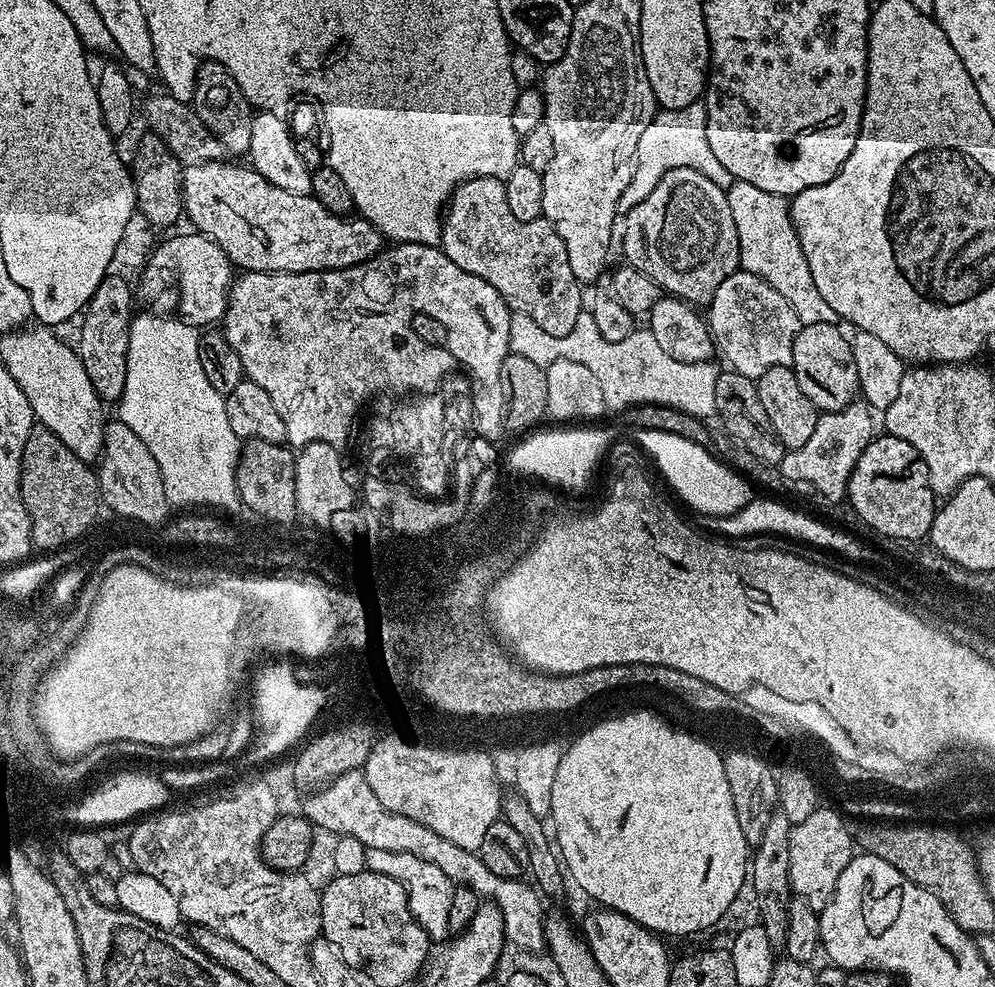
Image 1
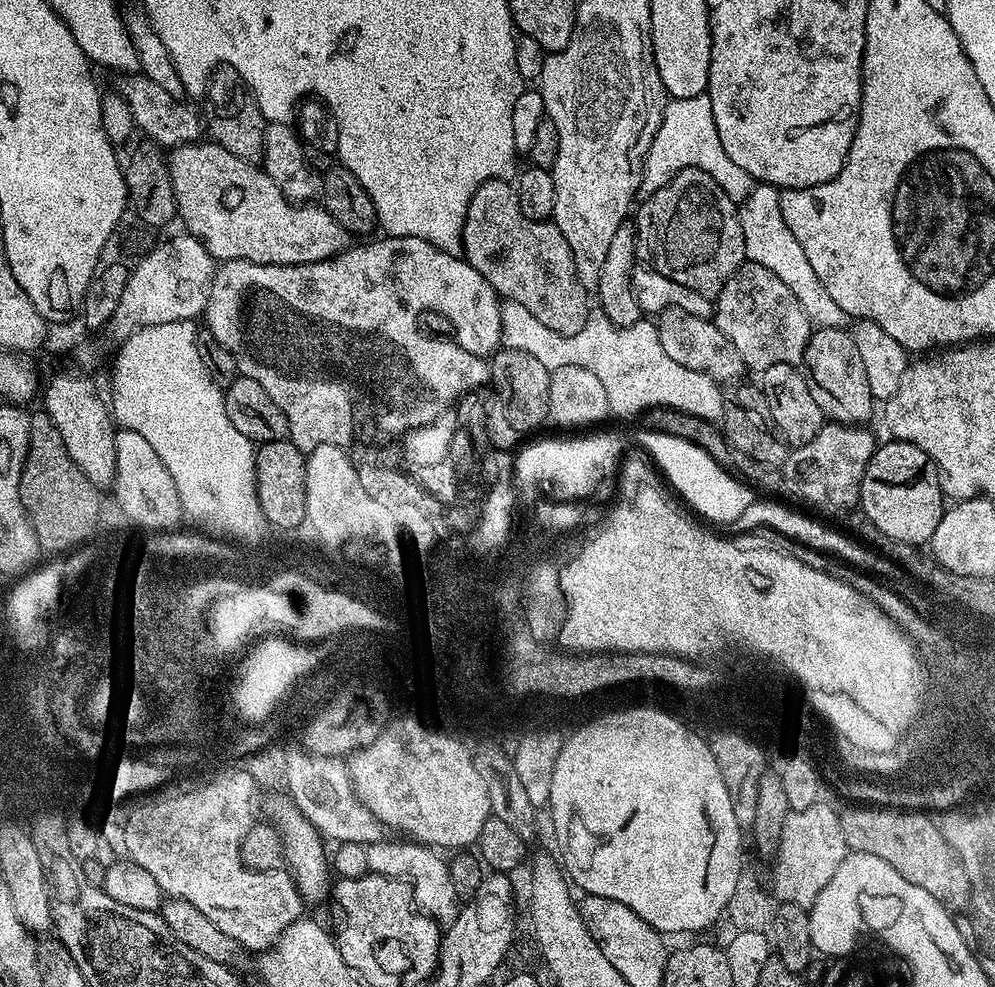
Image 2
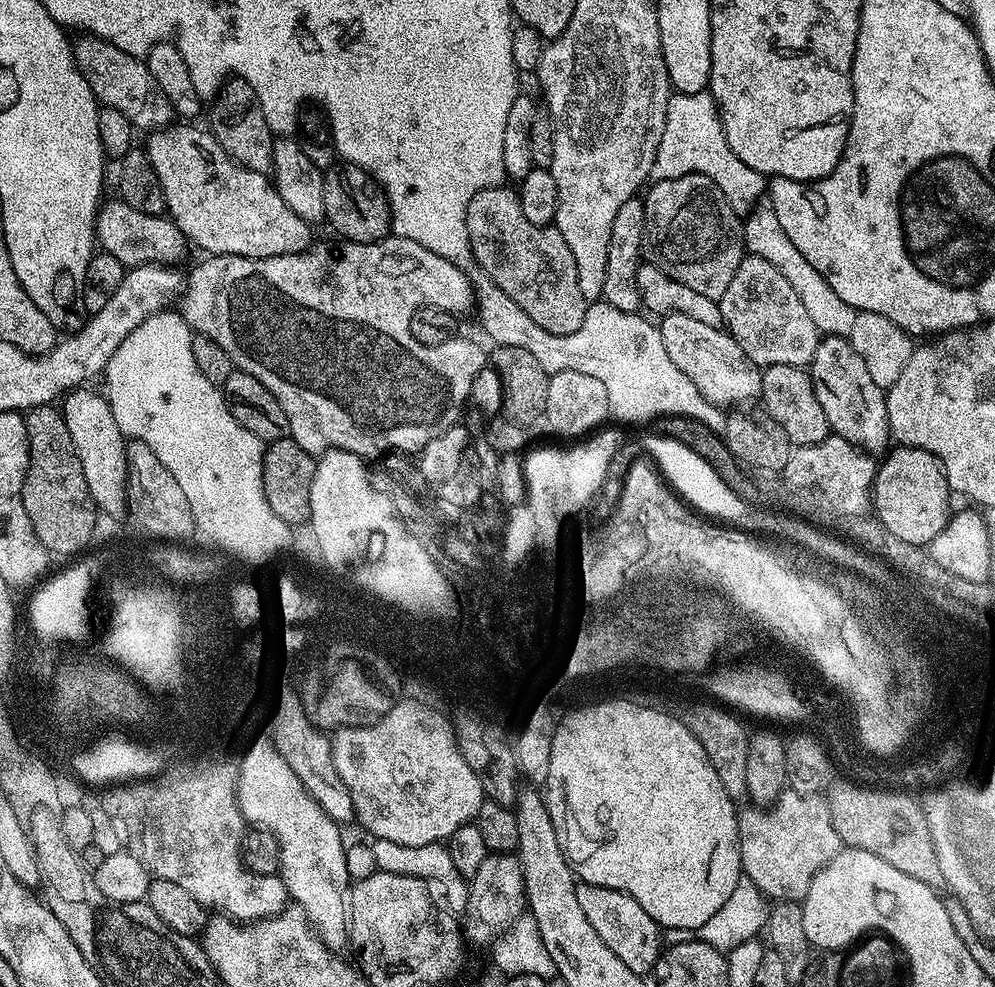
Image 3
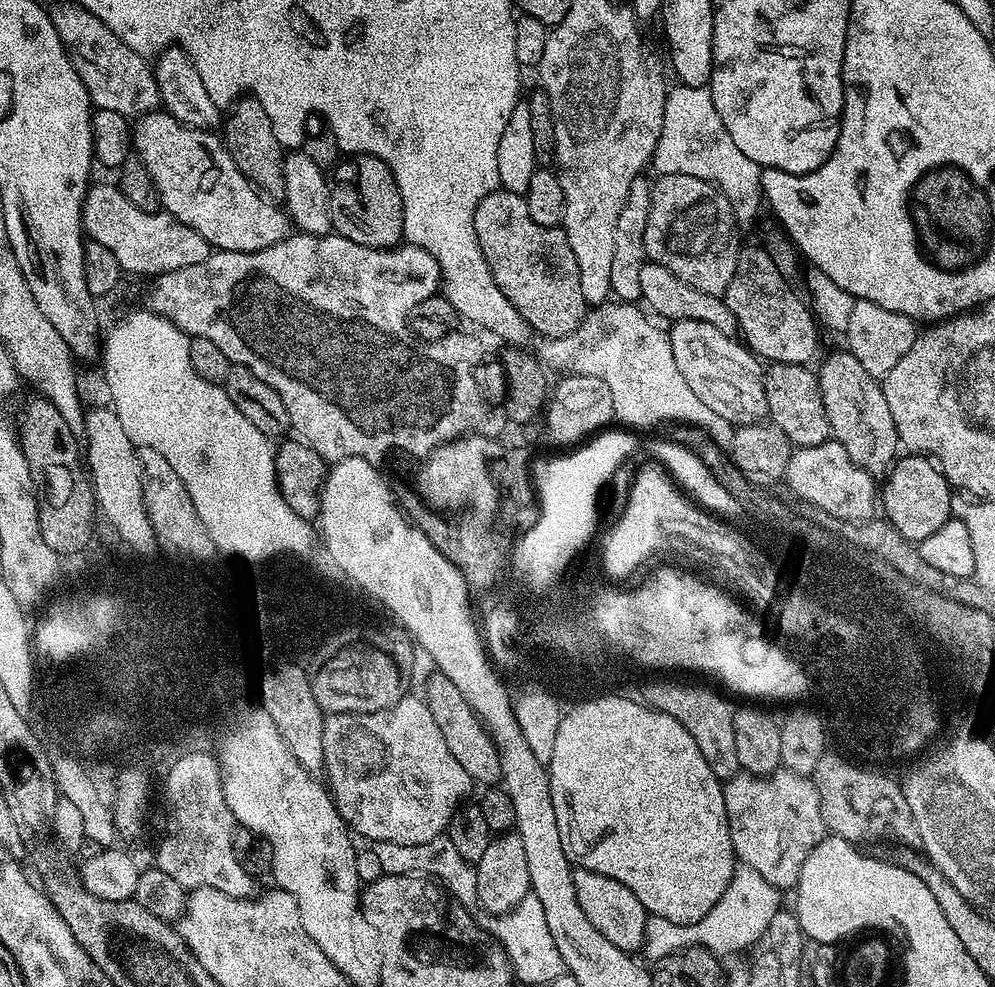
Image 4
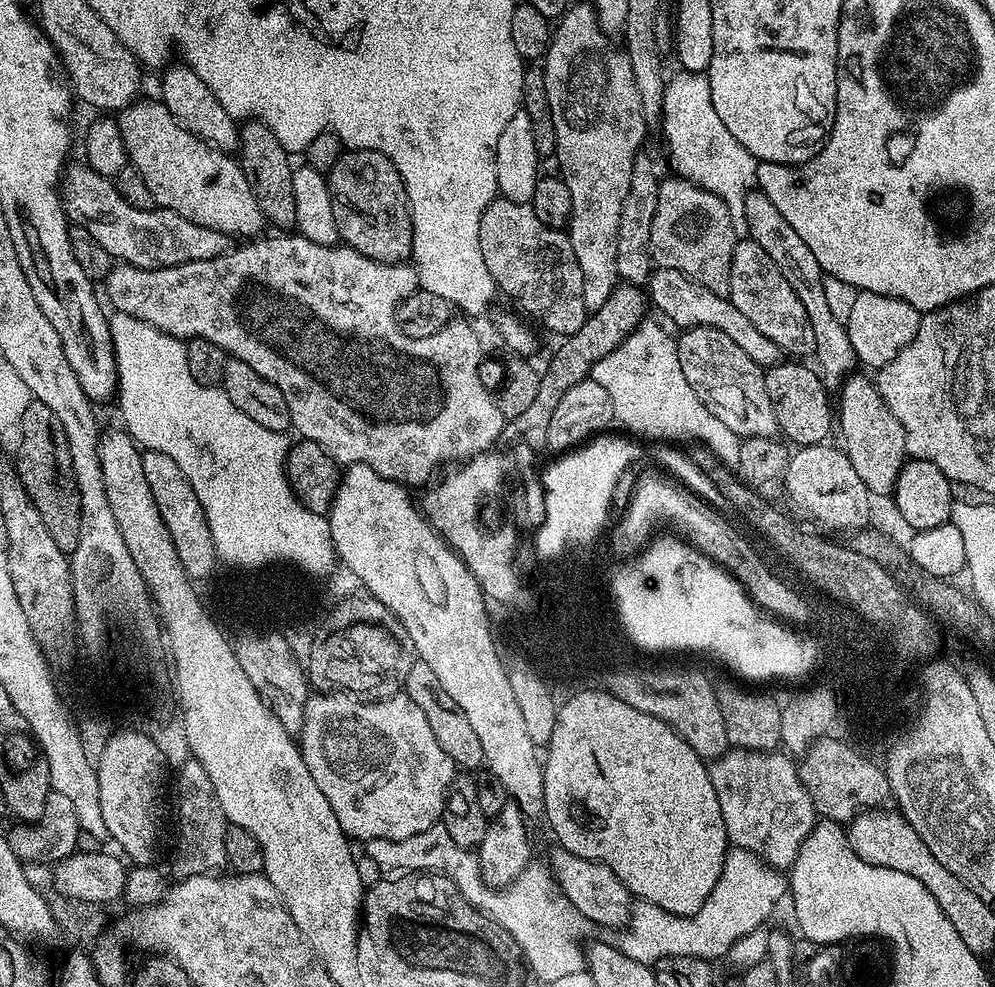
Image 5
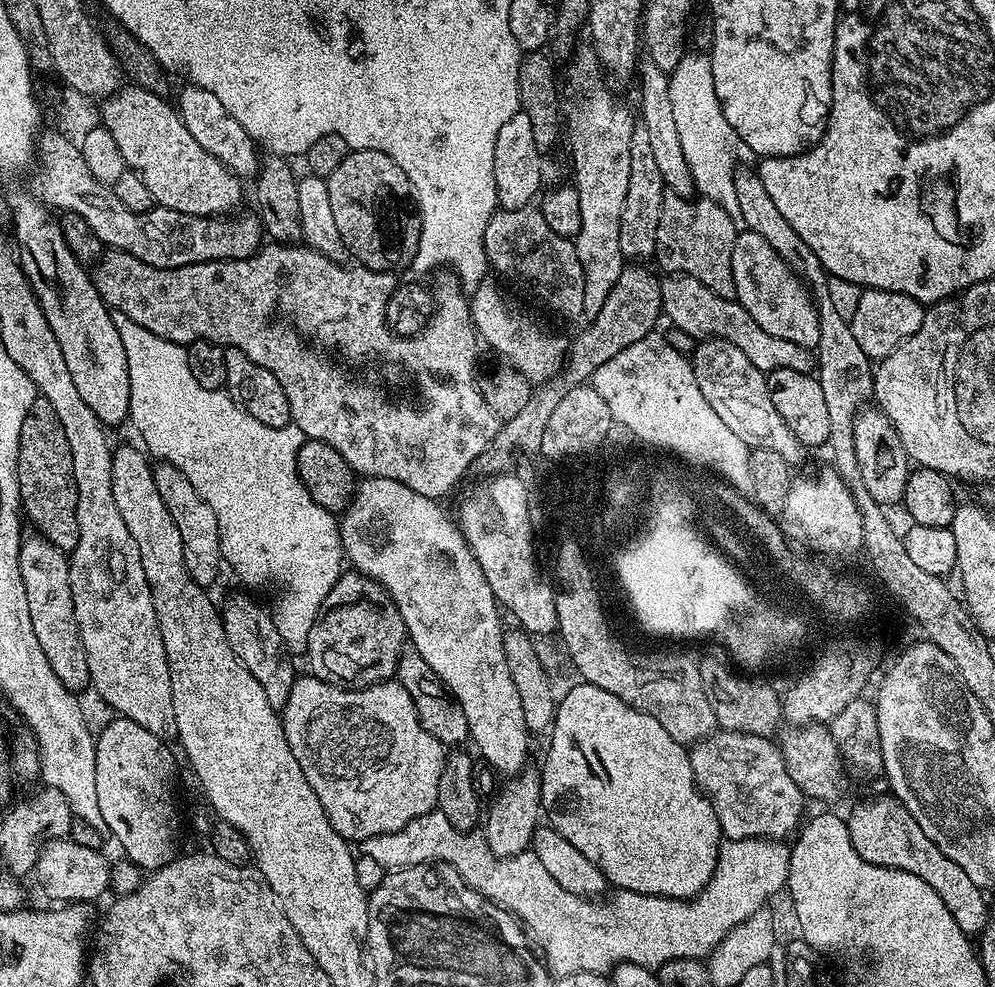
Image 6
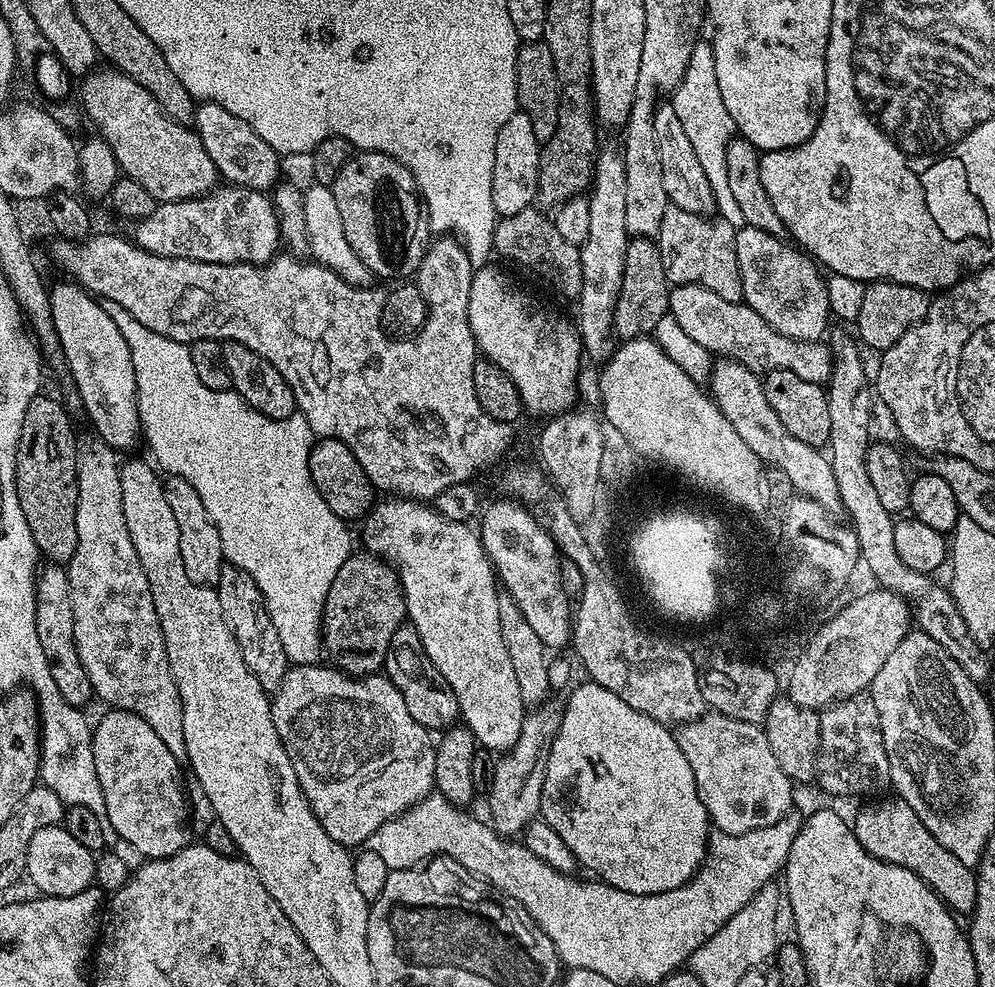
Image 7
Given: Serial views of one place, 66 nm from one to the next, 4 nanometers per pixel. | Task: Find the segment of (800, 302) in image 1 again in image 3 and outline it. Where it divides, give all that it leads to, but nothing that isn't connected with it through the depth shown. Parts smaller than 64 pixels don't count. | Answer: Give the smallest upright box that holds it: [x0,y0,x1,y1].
[743,206,856,338]

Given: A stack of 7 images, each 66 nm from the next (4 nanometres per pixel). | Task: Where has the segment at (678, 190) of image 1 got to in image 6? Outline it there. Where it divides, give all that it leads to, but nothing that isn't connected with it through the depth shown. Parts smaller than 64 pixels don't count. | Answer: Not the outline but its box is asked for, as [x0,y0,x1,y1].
[655,195,737,300]

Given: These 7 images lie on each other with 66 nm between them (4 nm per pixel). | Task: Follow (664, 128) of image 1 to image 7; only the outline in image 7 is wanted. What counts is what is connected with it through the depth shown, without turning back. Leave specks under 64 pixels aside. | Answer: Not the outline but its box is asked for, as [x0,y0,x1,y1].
[670,39,745,228]

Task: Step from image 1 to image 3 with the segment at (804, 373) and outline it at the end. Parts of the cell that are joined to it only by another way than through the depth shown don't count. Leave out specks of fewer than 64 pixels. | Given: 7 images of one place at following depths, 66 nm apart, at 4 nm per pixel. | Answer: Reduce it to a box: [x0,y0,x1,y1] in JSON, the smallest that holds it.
[806,336,889,454]

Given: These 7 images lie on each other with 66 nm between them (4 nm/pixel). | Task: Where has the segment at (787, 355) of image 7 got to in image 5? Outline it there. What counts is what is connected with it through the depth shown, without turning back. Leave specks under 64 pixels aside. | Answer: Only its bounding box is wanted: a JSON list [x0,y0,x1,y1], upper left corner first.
[646,267,782,370]

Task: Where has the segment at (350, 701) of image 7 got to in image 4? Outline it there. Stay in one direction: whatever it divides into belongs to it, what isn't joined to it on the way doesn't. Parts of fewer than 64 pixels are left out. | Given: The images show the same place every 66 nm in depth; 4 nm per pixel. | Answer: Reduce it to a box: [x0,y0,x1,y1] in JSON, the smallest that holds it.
[322,694,474,846]

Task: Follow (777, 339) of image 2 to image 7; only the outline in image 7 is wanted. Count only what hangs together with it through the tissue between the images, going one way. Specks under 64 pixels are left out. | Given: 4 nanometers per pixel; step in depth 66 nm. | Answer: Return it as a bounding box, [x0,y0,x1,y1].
[736,226,829,340]

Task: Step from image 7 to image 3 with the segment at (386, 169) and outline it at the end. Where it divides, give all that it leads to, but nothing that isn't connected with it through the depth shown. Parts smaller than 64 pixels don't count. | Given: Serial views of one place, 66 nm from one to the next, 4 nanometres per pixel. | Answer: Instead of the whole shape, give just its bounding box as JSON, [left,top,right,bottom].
[324,162,392,244]

